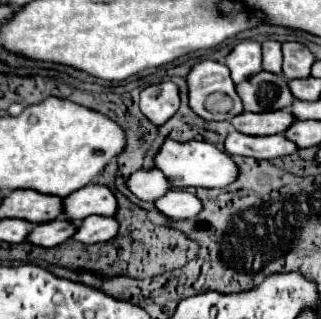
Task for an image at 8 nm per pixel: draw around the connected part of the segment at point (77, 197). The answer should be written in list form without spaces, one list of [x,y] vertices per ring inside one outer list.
[[[86,185],[62,199],[64,217],[70,223],[78,223],[90,215],[112,217],[118,209],[112,191],[104,185]]]

